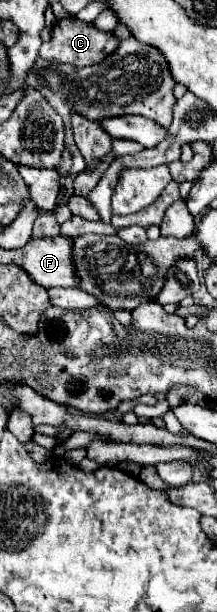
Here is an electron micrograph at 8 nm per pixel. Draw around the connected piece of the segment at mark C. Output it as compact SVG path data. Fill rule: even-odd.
M58 21L52 29L52 39L42 45L40 57L74 67L88 67L110 55L118 43L120 41L112 33L98 31L92 23Z

